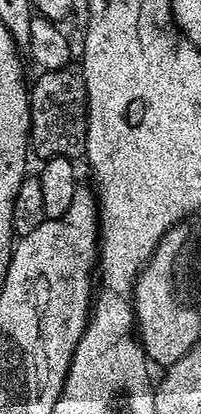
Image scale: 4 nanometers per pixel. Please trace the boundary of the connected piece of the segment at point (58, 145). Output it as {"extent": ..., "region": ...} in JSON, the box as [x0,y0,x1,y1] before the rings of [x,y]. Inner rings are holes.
{"extent":[28,68,88,159],"region":[[[79,68],[46,69],[39,74],[36,82],[31,82],[28,95],[28,110],[30,111],[30,149],[40,159],[50,157],[83,158],[86,154],[86,131],[88,130],[88,92],[84,82],[84,74]]]}

